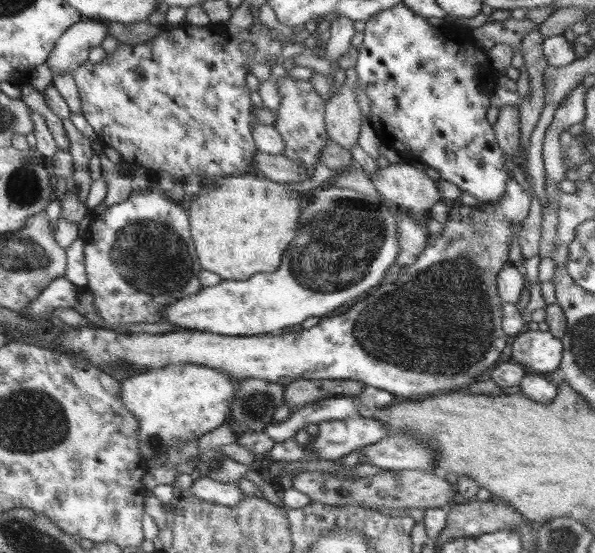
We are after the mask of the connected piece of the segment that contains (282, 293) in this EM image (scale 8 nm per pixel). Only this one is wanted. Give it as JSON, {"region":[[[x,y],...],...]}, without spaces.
{"region":[[[325,186],[317,189],[311,195],[309,203],[306,203],[303,206],[300,224],[298,226],[298,236],[296,236],[292,242],[289,242],[288,248],[284,250],[281,265],[274,272],[256,273],[254,276],[247,279],[223,279],[222,282],[216,284],[216,286],[203,287],[200,292],[192,294],[192,296],[180,298],[180,300],[172,302],[172,304],[168,304],[168,306],[164,306],[164,308],[160,310],[160,315],[162,315],[164,320],[182,328],[192,328],[198,331],[206,331],[232,337],[268,334],[274,332],[274,330],[280,330],[280,328],[284,328],[284,326],[296,326],[296,324],[300,324],[302,320],[306,320],[306,318],[310,318],[310,316],[320,316],[323,318],[334,315],[359,299],[366,297],[373,289],[380,286],[382,280],[384,280],[386,274],[388,274],[388,268],[396,262],[398,252],[400,252],[400,245],[398,245],[400,244],[400,241],[398,241],[398,228],[396,228],[397,220],[395,220],[397,213],[399,213],[399,210],[388,203],[380,194],[373,197],[362,194],[362,192],[356,192],[350,188],[332,186]]]}

